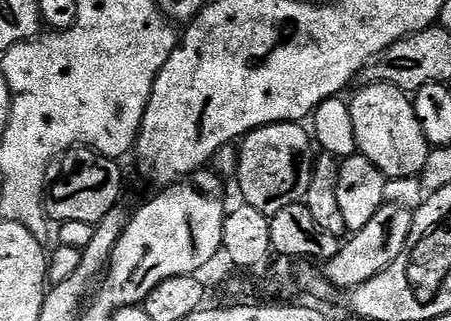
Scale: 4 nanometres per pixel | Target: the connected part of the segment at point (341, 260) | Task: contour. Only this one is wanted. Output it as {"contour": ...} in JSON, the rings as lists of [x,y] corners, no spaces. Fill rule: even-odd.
{"contour":[[[382,204],[375,214],[375,218],[371,218],[371,222],[367,222],[367,226],[363,226],[363,230],[352,233],[342,243],[339,254],[335,254],[335,258],[324,261],[323,273],[326,279],[337,290],[343,290],[343,288],[352,290],[363,282],[375,278],[375,274],[379,274],[387,266],[391,266],[391,262],[395,262],[395,258],[399,258],[412,225],[413,212],[410,209],[398,204]]]}

